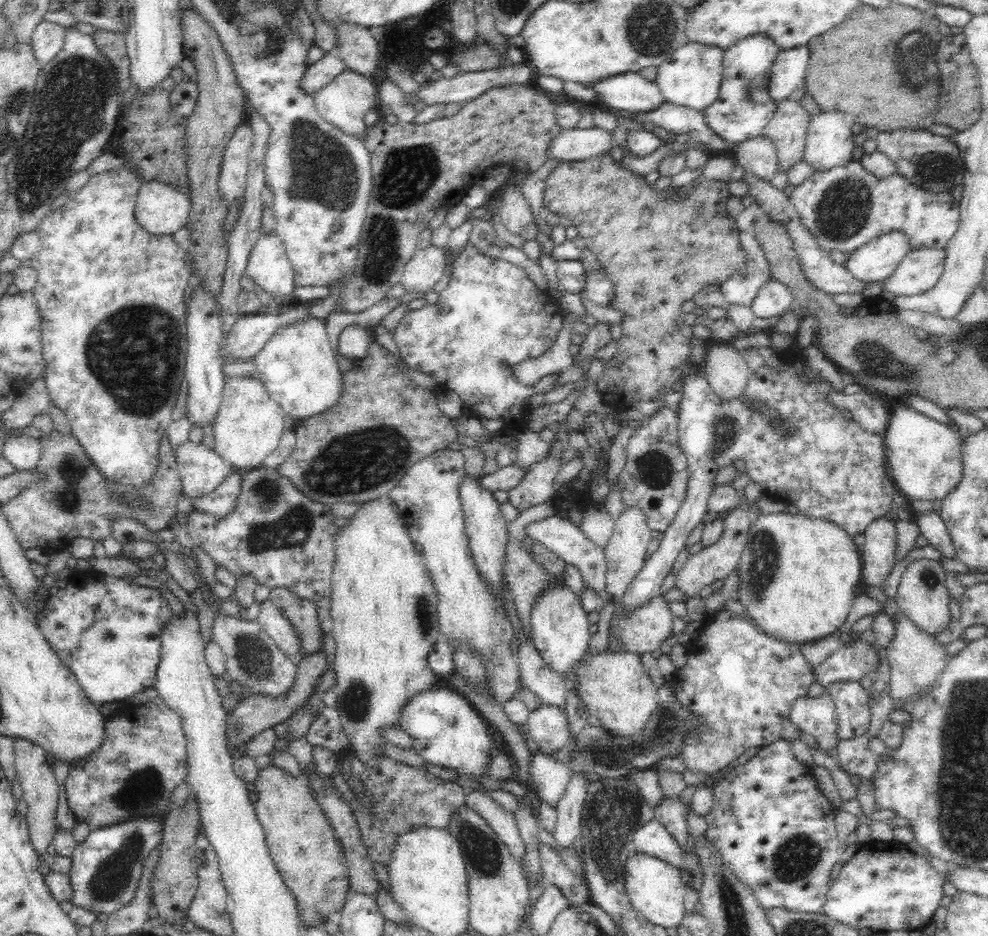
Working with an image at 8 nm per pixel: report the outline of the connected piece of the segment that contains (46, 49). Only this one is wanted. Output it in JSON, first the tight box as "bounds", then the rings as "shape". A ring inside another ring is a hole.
{"bounds":[31,20,67,64],"shape":[[[44,20],[36,26],[31,36],[31,46],[39,64],[48,64],[60,53],[65,42],[66,30],[67,28],[60,24]]]}

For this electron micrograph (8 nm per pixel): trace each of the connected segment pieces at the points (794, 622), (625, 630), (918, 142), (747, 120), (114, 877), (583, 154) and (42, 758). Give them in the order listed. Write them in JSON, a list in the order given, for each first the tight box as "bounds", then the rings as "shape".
[{"bounds":[736,511,863,647],"shape":[[[782,511],[757,518],[737,568],[740,575],[740,584],[736,586],[737,601],[744,607],[746,616],[756,622],[760,631],[798,647],[798,644],[824,638],[844,624],[856,597],[863,563],[860,548],[842,528],[825,518],[808,518],[800,513]]]},{"bounds":[609,595,672,653],"shape":[[[662,595],[652,598],[648,604],[632,610],[632,612],[624,612],[619,614],[615,612],[609,622],[609,634],[615,634],[619,638],[619,644],[624,651],[631,653],[651,653],[660,649],[660,645],[666,640],[672,631],[672,612],[669,603],[664,601]]]},{"bounds":[876,128,964,194],"shape":[[[900,128],[894,132],[879,132],[876,144],[876,149],[888,155],[901,176],[931,194],[951,192],[956,186],[964,186],[962,155],[956,145],[946,136],[936,135],[925,130]]]},{"bounds":[704,34,780,143],"shape":[[[754,34],[726,48],[723,55],[723,74],[718,99],[704,110],[704,119],[712,133],[729,143],[740,143],[761,134],[774,117],[777,103],[770,99],[768,82],[772,64],[780,47],[765,34]]]},{"bounds":[68,815,164,917],"shape":[[[144,815],[91,830],[71,855],[72,868],[68,875],[74,887],[72,906],[92,911],[99,917],[126,906],[135,897],[148,854],[162,842],[163,826],[164,821],[158,815]]]},{"bounds":[547,127,613,164],"shape":[[[597,127],[567,129],[550,141],[547,158],[555,158],[566,164],[598,156],[613,148],[612,138],[611,132]]]},{"bounds":[13,738,59,854],"shape":[[[24,738],[13,739],[15,752],[15,769],[17,780],[23,790],[23,800],[28,805],[25,819],[29,828],[29,839],[40,854],[46,854],[46,848],[52,844],[54,834],[59,825],[56,822],[56,811],[58,805],[58,784],[54,775],[53,767],[48,764],[48,754],[40,746]]]}]

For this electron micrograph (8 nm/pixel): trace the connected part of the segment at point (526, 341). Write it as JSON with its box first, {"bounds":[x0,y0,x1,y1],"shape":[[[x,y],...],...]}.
{"bounds":[393,240,563,433],"shape":[[[469,240],[463,242],[464,250],[458,256],[445,252],[446,262],[452,265],[447,288],[439,293],[435,304],[406,312],[393,334],[393,340],[408,367],[431,374],[439,387],[456,391],[468,415],[501,418],[505,424],[502,430],[512,433],[524,424],[524,416],[530,409],[530,397],[554,390],[558,374],[544,376],[534,386],[524,386],[514,376],[511,366],[539,357],[554,344],[563,328],[563,311],[548,291],[538,288],[530,279],[531,272],[509,260],[482,254]]]}

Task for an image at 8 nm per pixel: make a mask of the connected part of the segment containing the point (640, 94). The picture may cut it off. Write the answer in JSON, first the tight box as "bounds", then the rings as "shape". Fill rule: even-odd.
{"bounds":[590,72,665,114],"shape":[[[639,72],[608,78],[590,88],[597,93],[599,104],[616,112],[645,114],[665,104],[657,83],[643,78]]]}

